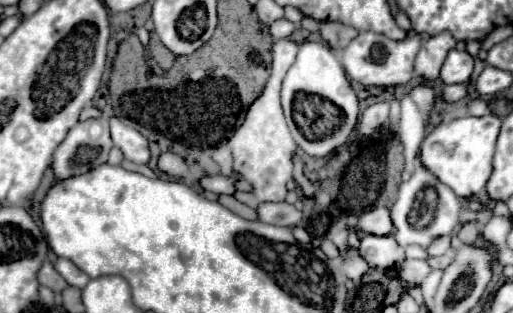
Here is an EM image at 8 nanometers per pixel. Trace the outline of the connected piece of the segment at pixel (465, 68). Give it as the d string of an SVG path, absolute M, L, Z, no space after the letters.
M451 50L443 68L441 68L441 80L445 84L457 84L457 82L465 82L471 78L473 74L473 66L475 60L469 52L465 50Z

